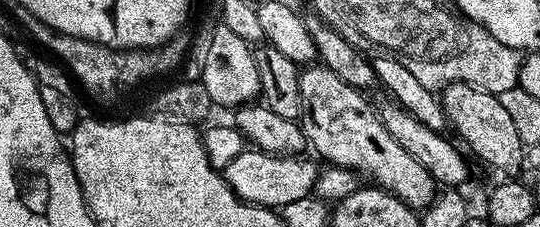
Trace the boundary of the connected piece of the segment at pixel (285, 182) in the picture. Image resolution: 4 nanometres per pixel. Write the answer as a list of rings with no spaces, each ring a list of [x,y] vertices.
[[[245,148],[241,156],[236,156],[221,173],[229,188],[233,188],[233,192],[242,202],[252,202],[254,206],[282,208],[314,191],[320,167],[315,166],[314,157],[307,157],[294,154],[267,154],[263,150]]]

